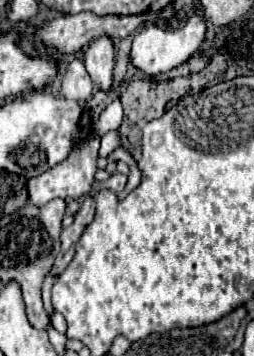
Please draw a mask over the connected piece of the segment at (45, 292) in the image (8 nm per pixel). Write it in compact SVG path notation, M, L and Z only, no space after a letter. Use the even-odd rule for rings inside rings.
M46 277L43 283L43 287L42 287L43 304L44 304L45 311L47 312L47 315L49 316L49 318L51 317L51 314L53 311L53 307L51 303L51 290L57 281L58 280L55 277ZM46 279L49 279L49 280L46 280Z

